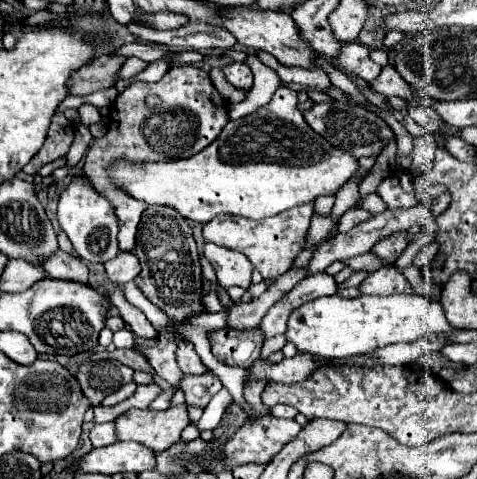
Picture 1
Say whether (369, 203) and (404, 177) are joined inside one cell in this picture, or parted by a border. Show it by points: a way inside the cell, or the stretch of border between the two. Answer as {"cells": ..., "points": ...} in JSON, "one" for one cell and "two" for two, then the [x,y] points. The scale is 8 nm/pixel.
{"cells":"two","points":[[374,193],[377,193],[383,199],[383,202],[388,206],[388,209]]}

